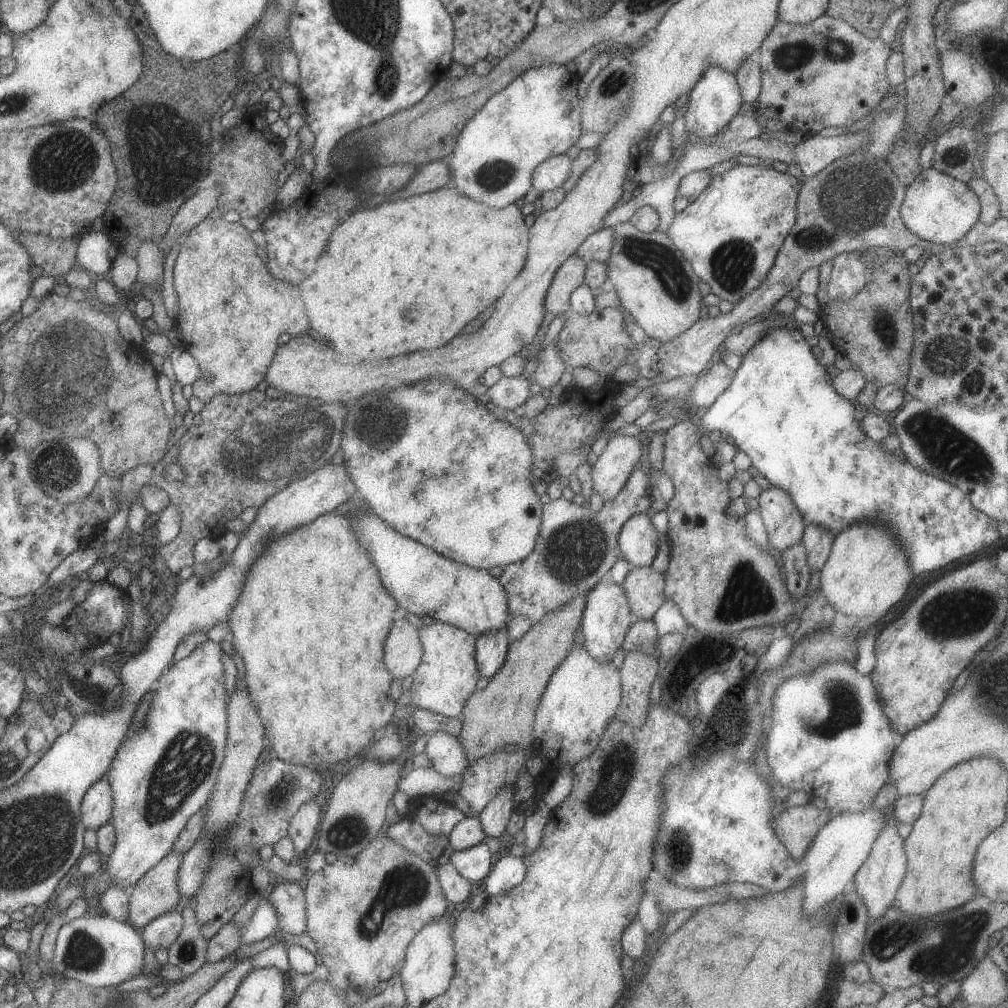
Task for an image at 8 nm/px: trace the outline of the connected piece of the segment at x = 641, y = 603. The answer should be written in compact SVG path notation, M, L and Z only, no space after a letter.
M652 566L633 567L622 584L631 611L638 619L653 618L664 601L665 576Z

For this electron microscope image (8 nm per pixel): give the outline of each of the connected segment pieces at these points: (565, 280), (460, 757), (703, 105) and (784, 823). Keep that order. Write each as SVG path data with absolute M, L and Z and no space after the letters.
M574 254L569 256L555 272L544 299L545 312L550 314L571 313L570 295L585 282L587 262Z
M447 732L428 736L425 753L432 762L432 768L440 775L451 777L464 772L469 766L461 742Z
M709 66L688 93L688 102L683 110L686 119L685 128L688 131L694 131L701 139L714 136L734 118L736 113L740 113L740 108L743 106L737 74L721 69L721 66Z
M810 801L804 805L788 807L774 821L774 830L778 830L778 838L788 852L800 861L810 840L815 838L820 828L833 816L834 814L828 809L820 809Z

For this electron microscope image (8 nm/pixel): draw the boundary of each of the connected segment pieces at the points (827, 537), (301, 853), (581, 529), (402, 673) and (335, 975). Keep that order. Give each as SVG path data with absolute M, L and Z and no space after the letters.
M810 523L803 532L802 542L807 550L808 564L813 572L821 570L828 560L835 534L821 524Z
M315 799L305 802L290 821L289 838L293 842L297 861L305 858L305 852L310 844L316 841L318 825L320 824L320 810Z
M637 469L630 475L624 488L612 499L605 500L601 510L594 511L586 504L577 505L564 497L552 499L543 506L540 530L534 548L524 560L507 564L497 578L507 592L507 605L511 617L525 616L533 626L546 615L564 608L574 597L587 593L594 585L606 579L609 570L621 557L619 534L625 522L632 516L647 513L655 499L650 476L645 469Z
M398 614L385 642L384 664L393 678L410 676L422 662L424 651L419 630Z
M382 835L371 840L358 856L340 858L321 871L311 872L311 877L304 881L304 889L307 933L318 945L318 953L329 970L328 979L332 986L342 990L353 988L368 995L375 992L382 980L389 981L400 974L410 941L425 924L448 912L449 902L436 868L400 843Z

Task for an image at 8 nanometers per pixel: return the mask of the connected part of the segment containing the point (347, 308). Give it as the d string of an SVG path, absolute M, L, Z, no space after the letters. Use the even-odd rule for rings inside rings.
M450 186L418 196L386 199L379 205L352 213L350 218L335 228L329 246L318 257L316 270L307 276L302 284L299 284L312 333L316 332L322 338L328 338L328 342L332 342L332 346L344 354L350 354L356 358L376 358L376 360L384 360L388 356L396 356L396 354L404 354L404 352L429 351L432 348L436 350L448 344L456 335L462 334L464 327L471 320L478 317L488 306L494 305L524 268L529 251L529 229L524 223L524 218L522 211L515 204L501 209L493 209L487 204L472 200L460 193L458 189ZM412 308L416 308L418 312L422 310L422 314L418 318L408 318L406 312L410 312Z

